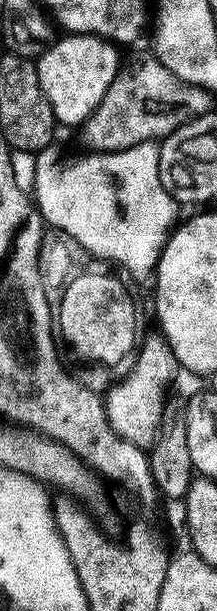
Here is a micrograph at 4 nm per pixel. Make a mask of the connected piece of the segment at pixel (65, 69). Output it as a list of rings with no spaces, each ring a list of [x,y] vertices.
[[[90,33],[61,37],[48,45],[43,56],[38,58],[39,82],[45,99],[49,99],[53,107],[56,122],[60,126],[79,127],[99,106],[101,99],[105,99],[109,83],[113,83],[113,79],[119,73],[121,60],[119,61],[118,51],[120,50],[106,37],[96,37]]]

